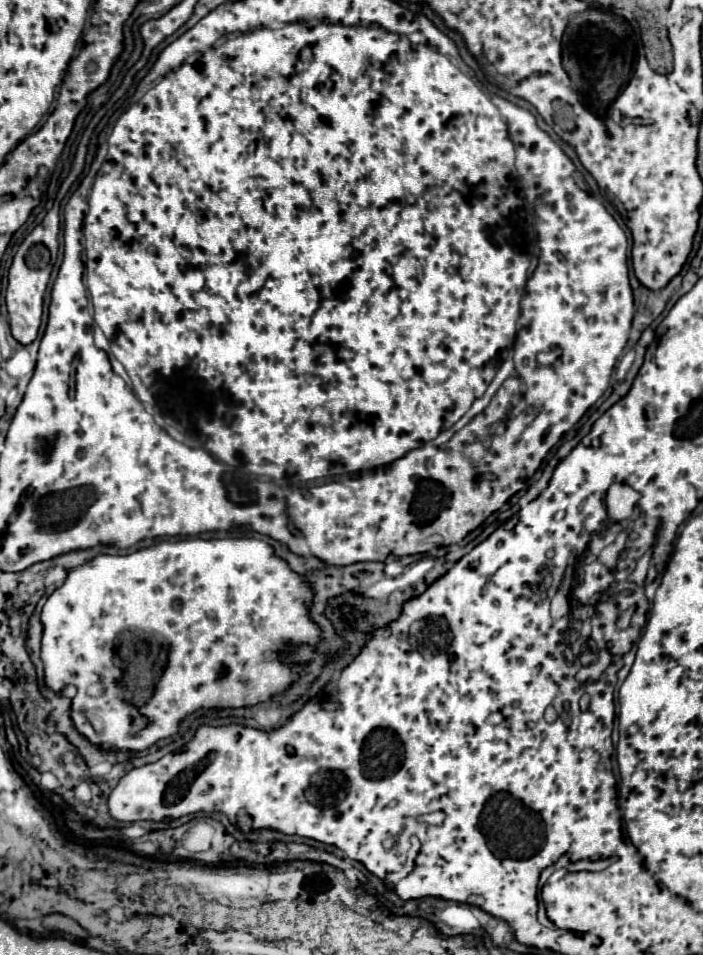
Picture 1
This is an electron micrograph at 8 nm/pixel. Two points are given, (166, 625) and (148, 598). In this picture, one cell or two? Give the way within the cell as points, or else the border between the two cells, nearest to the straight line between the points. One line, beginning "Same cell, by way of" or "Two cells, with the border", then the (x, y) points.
Same cell, by way of (158, 614)

